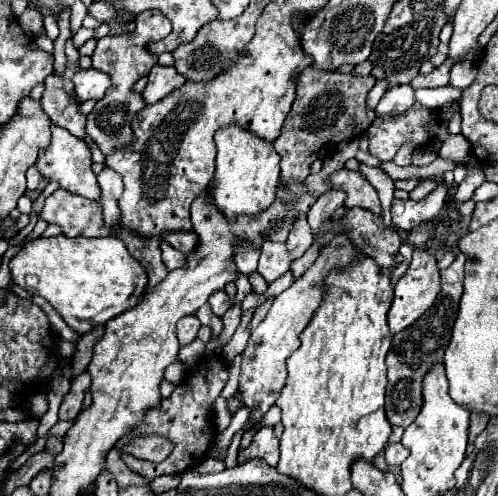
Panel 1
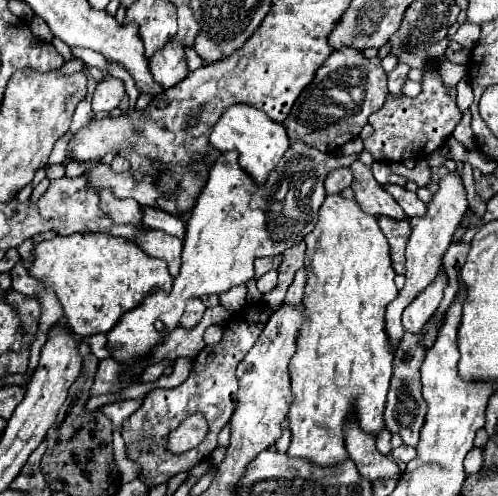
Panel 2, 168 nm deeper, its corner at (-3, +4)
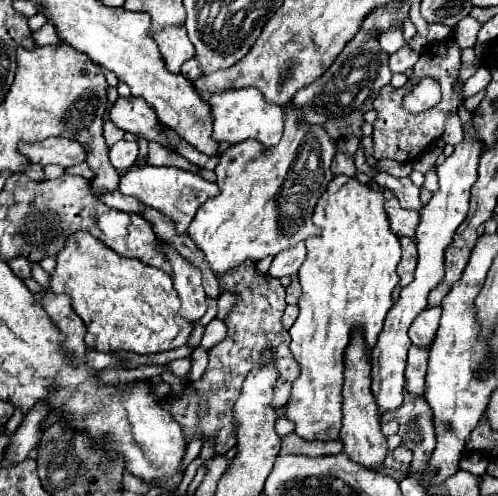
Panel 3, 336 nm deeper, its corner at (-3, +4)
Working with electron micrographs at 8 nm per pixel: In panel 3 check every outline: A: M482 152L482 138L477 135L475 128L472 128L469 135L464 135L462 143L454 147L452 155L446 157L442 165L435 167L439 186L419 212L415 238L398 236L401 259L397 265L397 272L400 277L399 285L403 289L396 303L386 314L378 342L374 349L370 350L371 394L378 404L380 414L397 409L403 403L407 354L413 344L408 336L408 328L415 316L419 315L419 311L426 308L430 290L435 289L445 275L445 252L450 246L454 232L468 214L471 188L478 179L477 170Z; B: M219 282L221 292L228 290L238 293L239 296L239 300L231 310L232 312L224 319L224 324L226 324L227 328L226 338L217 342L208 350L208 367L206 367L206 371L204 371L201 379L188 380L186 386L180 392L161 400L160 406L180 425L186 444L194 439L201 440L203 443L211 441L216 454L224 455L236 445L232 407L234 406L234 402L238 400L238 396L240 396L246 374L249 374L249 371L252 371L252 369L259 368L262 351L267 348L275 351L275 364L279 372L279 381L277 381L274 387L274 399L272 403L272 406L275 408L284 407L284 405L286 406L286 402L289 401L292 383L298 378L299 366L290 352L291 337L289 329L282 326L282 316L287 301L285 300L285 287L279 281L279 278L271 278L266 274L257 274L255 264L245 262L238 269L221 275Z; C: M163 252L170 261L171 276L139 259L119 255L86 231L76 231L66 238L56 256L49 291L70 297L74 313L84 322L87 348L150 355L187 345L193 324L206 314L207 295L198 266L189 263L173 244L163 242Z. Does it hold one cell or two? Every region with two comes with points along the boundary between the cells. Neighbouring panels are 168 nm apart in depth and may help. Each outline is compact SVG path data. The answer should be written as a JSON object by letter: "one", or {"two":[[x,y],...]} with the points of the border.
{"A":{"two":[[415,238],[417,254],[413,278],[403,288]]},"B":"one","C":{"two":[[171,275],[172,286],[180,301],[178,312],[189,322],[193,323]]}}

